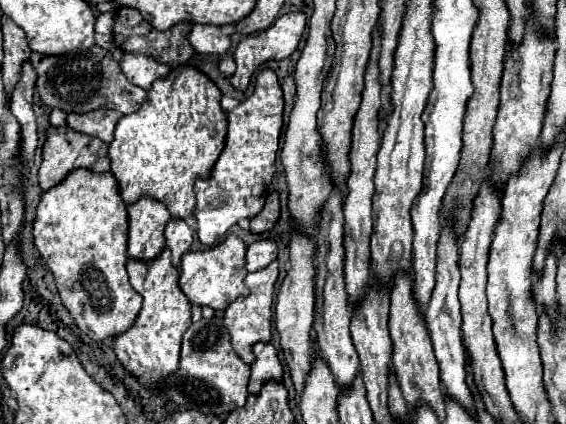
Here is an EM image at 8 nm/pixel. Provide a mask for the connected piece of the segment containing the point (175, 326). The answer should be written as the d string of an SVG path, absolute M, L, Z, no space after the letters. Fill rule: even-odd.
M167 248L153 262L129 260L127 272L131 286L143 296L143 308L135 324L113 340L113 350L123 368L133 374L143 388L157 392L159 380L179 368L181 338L191 324L191 302L179 288L179 272L173 268Z

